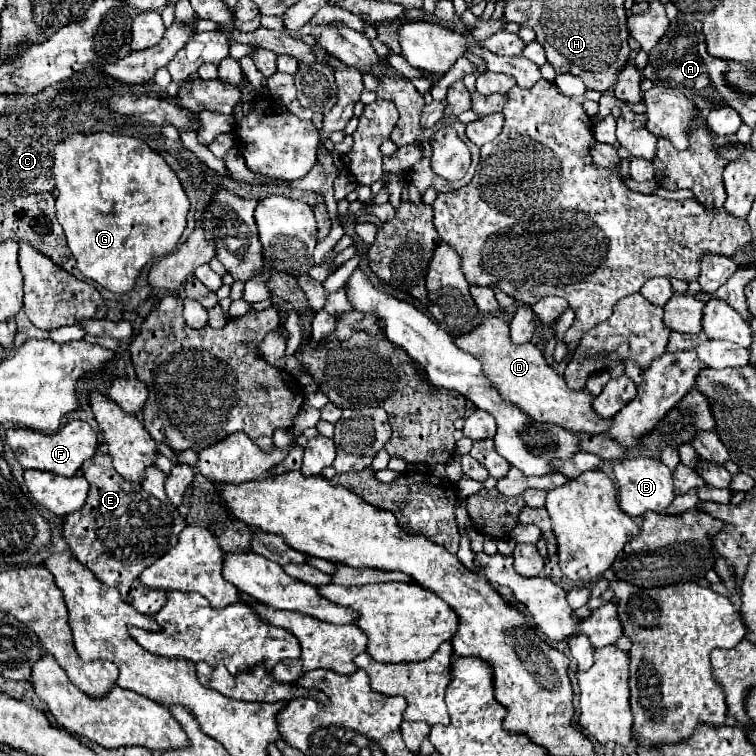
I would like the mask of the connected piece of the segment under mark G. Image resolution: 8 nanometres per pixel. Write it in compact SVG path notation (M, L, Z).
M109 132L71 134L53 150L53 176L57 188L57 220L65 230L77 268L99 286L119 294L129 292L147 262L173 252L177 246L185 228L189 200L175 172L143 140Z

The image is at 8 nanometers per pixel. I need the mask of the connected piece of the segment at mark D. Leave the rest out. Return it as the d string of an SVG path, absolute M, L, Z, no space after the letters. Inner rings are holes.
M485 316L483 322L473 328L467 334L453 336L453 342L473 354L483 364L483 374L489 378L491 386L501 394L501 398L513 406L517 406L521 412L525 412L535 422L549 422L557 424L561 428L567 428L571 432L587 432L587 434L601 434L607 432L611 426L611 420L599 418L593 408L593 396L589 390L571 390L565 380L555 374L541 350L533 342L529 344L513 344L509 336L509 324L497 316Z

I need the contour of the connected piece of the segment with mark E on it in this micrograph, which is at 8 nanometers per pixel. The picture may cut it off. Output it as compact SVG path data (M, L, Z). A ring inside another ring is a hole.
M101 450L83 462L81 472L89 482L89 496L81 510L63 518L63 536L71 554L91 568L99 582L117 588L125 602L141 610L143 586L137 582L137 576L151 566L153 546L175 546L179 532L187 526L185 518L177 512L177 506L169 504L165 494L163 486L167 474L163 474L157 466L149 466L143 480L129 482L113 470L111 456ZM95 564L99 564L99 570L93 568Z

